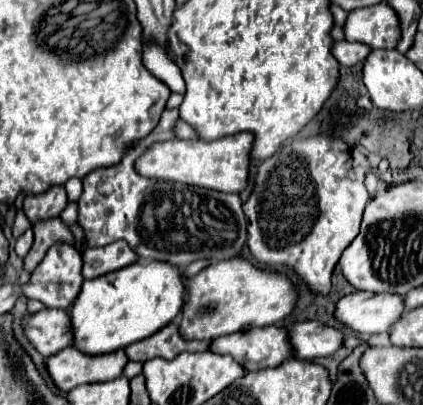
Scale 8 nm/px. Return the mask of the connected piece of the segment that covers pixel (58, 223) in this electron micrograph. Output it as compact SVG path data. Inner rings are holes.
M61 217L45 219L45 223L33 223L33 233L35 233L35 243L25 257L25 269L27 271L33 271L39 265L39 261L45 257L47 249L53 243L57 243L57 241L73 243L73 235L67 229L67 225L61 221Z

